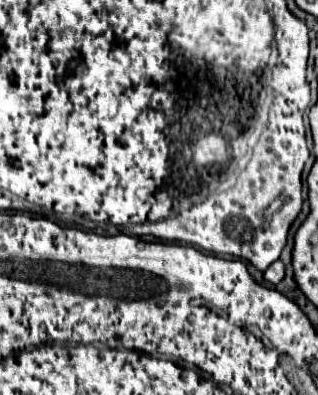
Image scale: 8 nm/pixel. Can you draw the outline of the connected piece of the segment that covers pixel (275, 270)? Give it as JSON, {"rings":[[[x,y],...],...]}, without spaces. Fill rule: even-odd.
{"rings":[[[275,261],[275,263],[271,263],[271,265],[269,265],[269,269],[263,273],[263,279],[265,279],[267,283],[277,285],[277,283],[283,279],[283,275],[285,275],[283,263],[281,263],[281,261]]]}

